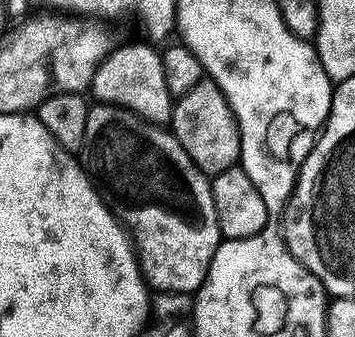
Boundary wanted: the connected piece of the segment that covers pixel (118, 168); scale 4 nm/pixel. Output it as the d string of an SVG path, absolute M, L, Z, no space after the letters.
M95 105L88 110L81 152L87 177L106 207L111 208L111 214L125 228L144 280L159 293L198 292L207 281L207 271L221 242L211 179L197 169L189 153L185 153L183 146L175 140L174 134L162 126L148 126L144 135L134 135L131 131L111 131L108 135L99 135L99 123L115 123L119 119L118 114L120 112L111 105Z

